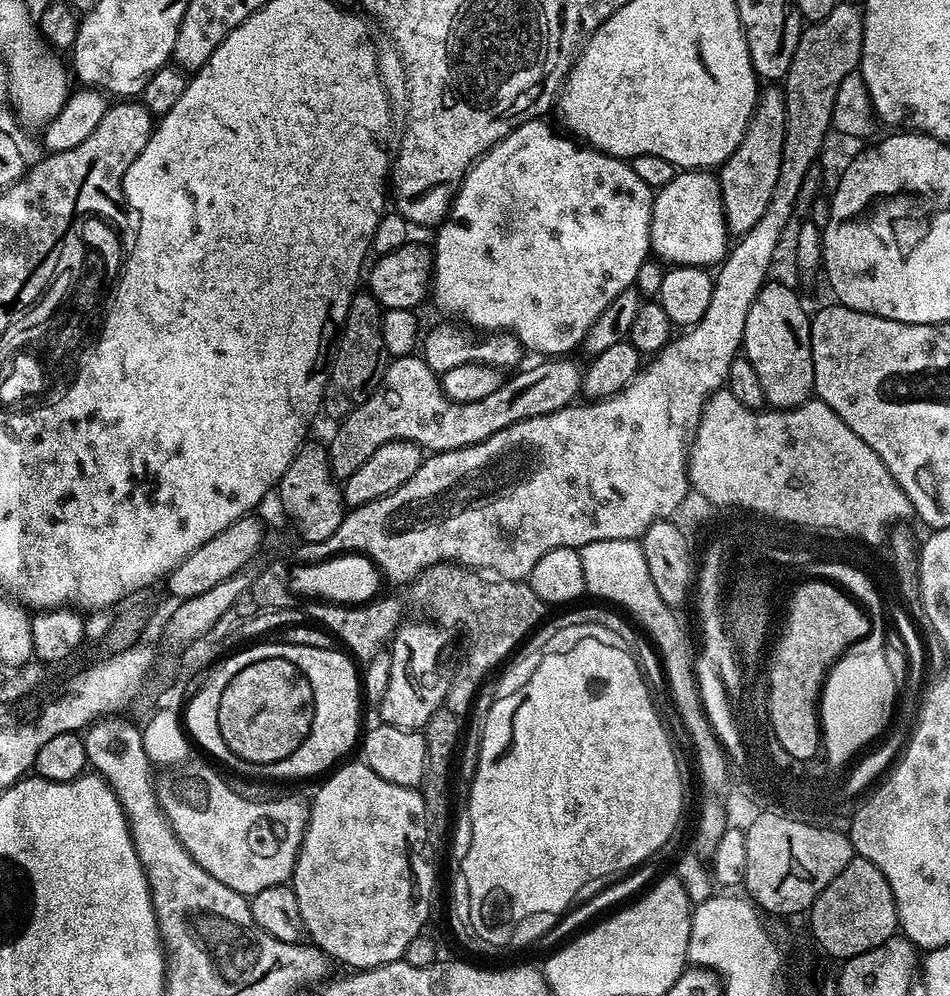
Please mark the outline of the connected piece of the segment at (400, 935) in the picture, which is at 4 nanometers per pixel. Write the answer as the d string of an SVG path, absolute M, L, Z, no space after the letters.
M341 763L331 773L333 776L317 790L316 797L310 800L308 830L298 857L300 865L294 873L294 887L298 898L298 910L302 910L302 922L307 939L333 961L341 960L342 963L349 964L349 969L363 970L365 968L377 968L383 964L393 964L394 961L401 959L412 939L425 931L424 923L428 920L428 900L423 896L423 892L427 890L428 884L426 881L420 880L420 867L431 862L434 852L427 844L421 793L414 788L386 782L386 778L380 778L378 774L374 774L374 770L370 770L370 766L366 763L348 763Z

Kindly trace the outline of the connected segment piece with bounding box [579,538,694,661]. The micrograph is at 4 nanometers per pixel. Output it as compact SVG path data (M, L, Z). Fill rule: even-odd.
M614 538L590 542L585 548L579 549L579 554L582 558L582 574L586 578L587 591L593 592L597 596L597 601L619 606L640 628L644 627L649 638L656 643L661 661L676 654L694 654L694 644L688 641L687 630L672 613L675 612L673 605L664 602L658 590L654 588L654 581L650 578L649 567L639 539Z

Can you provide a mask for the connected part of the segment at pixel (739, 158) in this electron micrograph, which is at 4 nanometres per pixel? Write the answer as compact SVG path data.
M779 87L763 89L747 135L726 163L719 165L720 193L724 199L724 217L728 231L745 234L758 222L770 206L780 169L784 167L784 146L788 134L788 107Z

